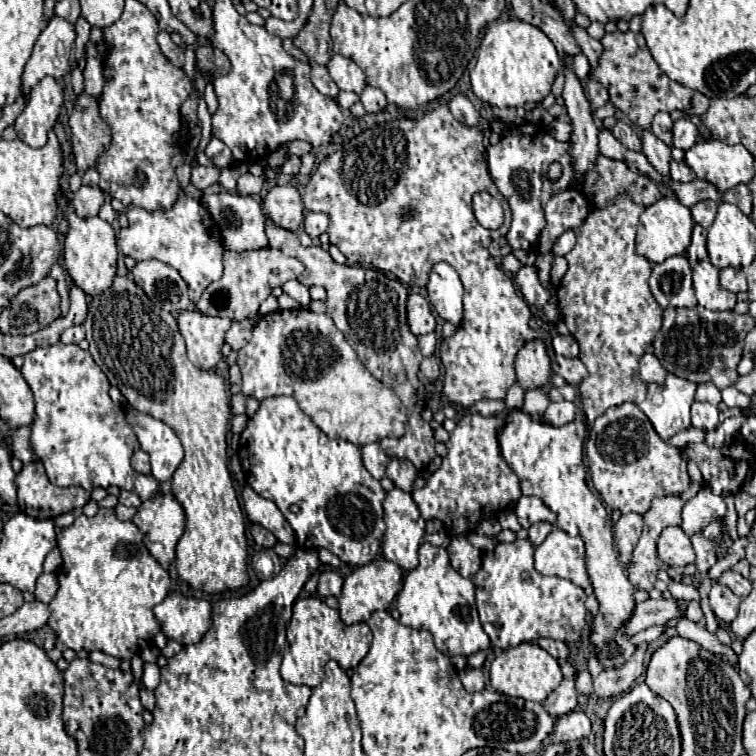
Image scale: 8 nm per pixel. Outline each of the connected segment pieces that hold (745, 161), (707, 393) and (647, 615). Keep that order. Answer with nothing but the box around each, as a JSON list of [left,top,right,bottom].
[[685,141,755,193],[695,383,722,405],[623,597,683,635]]

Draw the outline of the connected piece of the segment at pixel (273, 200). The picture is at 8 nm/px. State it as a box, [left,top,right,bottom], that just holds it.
[263,185,303,231]

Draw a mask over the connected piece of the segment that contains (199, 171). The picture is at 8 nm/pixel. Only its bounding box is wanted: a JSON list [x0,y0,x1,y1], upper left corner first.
[191,165,219,191]

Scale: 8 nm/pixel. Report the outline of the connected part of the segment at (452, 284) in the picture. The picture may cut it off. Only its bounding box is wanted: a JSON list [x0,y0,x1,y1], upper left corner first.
[427,263,463,327]

